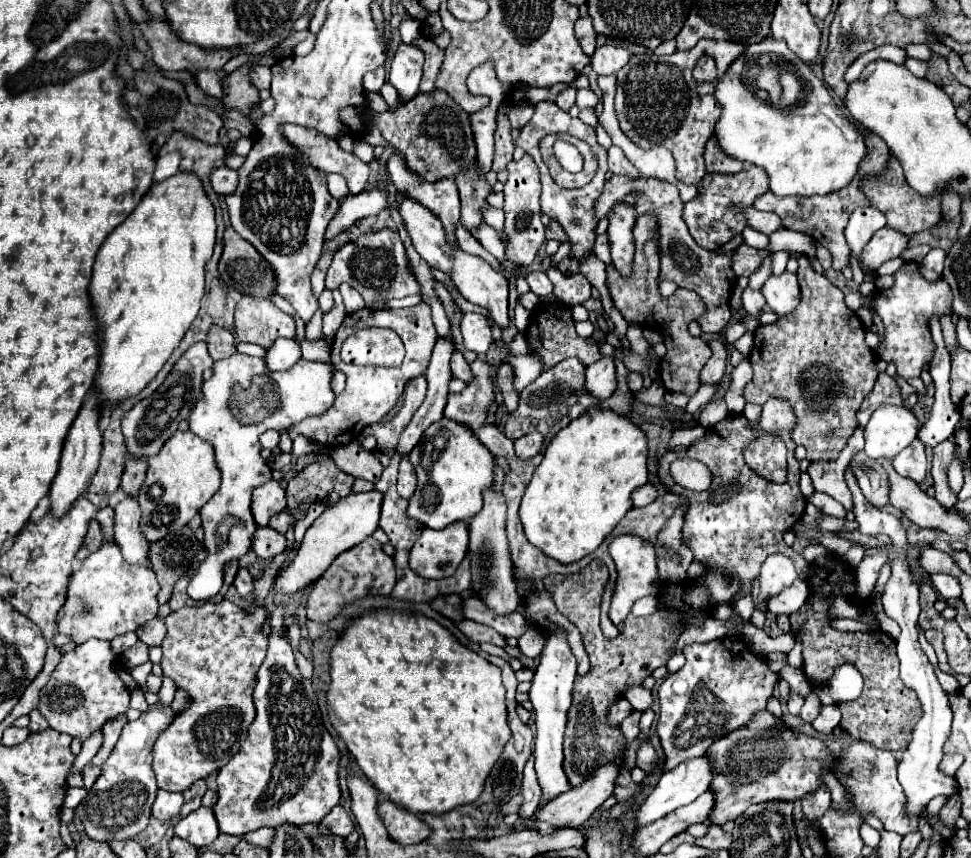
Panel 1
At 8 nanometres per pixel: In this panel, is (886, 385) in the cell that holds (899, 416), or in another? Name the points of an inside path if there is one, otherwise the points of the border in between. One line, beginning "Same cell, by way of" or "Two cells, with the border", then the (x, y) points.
Two cells, with the border (863, 429), (867, 426), (869, 419), (872, 417), (872, 414), (880, 406), (905, 406)

